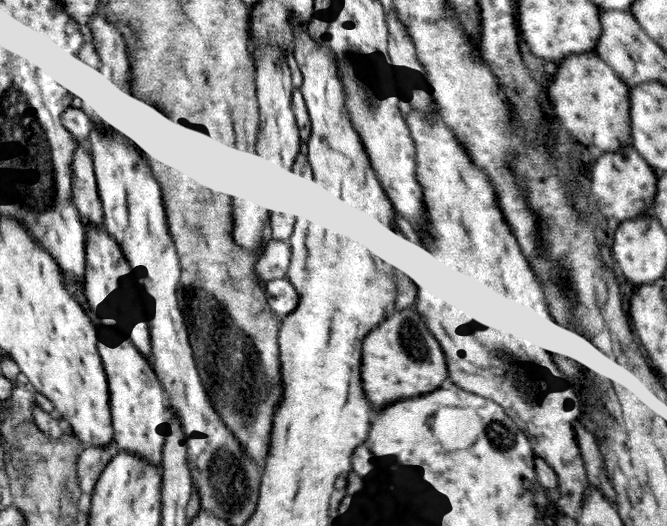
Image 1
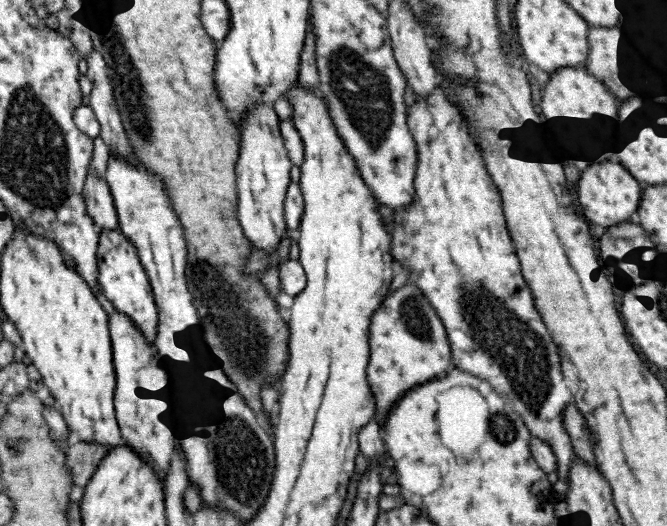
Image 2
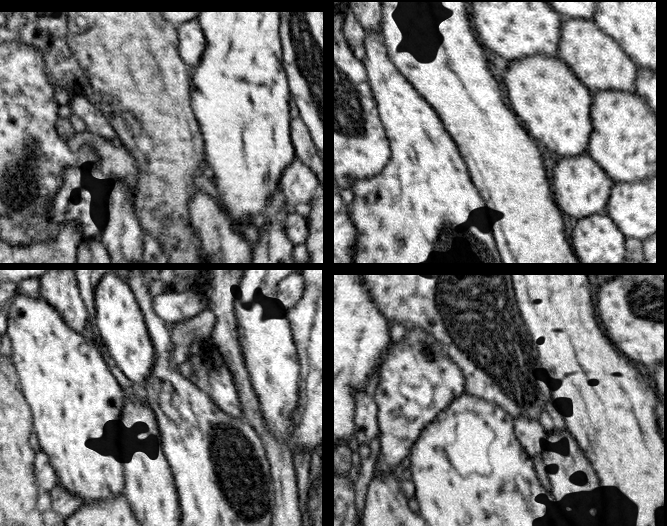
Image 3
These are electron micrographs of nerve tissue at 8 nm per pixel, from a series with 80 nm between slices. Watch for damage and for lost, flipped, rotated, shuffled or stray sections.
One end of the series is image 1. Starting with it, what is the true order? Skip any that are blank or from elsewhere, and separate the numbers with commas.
1, 2, 3

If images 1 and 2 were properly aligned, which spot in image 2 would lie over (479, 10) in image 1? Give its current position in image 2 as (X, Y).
(487, 18)

